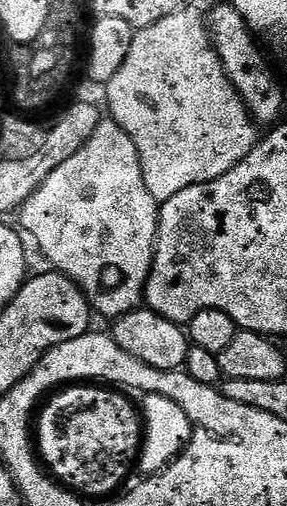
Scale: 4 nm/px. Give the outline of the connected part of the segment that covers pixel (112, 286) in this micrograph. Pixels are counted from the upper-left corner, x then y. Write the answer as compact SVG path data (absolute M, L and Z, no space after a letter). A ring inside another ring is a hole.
M102 119L97 132L67 163L55 167L19 211L21 225L37 240L41 253L56 272L64 275L84 294L90 310L101 317L120 319L142 308L145 284L153 269L157 247L159 203L147 191L141 160L133 140L121 131L117 122Z

